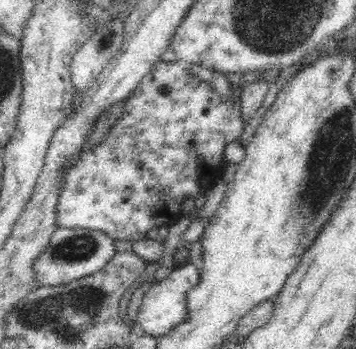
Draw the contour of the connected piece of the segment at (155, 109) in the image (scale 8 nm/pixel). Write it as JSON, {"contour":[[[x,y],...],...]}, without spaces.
{"contour":[[[161,60],[157,62],[152,70],[142,79],[142,82],[132,91],[131,95],[124,101],[124,112],[119,116],[116,124],[112,127],[110,134],[106,136],[104,142],[94,145],[87,155],[79,156],[74,166],[65,174],[64,184],[58,194],[58,204],[56,204],[56,223],[57,229],[70,228],[71,230],[98,230],[106,234],[109,238],[118,241],[136,241],[143,240],[148,230],[158,228],[161,224],[170,227],[172,223],[177,222],[183,215],[185,206],[190,204],[191,199],[198,192],[208,190],[216,178],[224,178],[220,160],[223,159],[225,146],[234,140],[239,140],[244,130],[244,121],[240,117],[240,92],[241,88],[232,86],[234,94],[232,102],[222,101],[222,98],[212,91],[212,85],[198,79],[189,73],[184,63],[169,62]]]}

